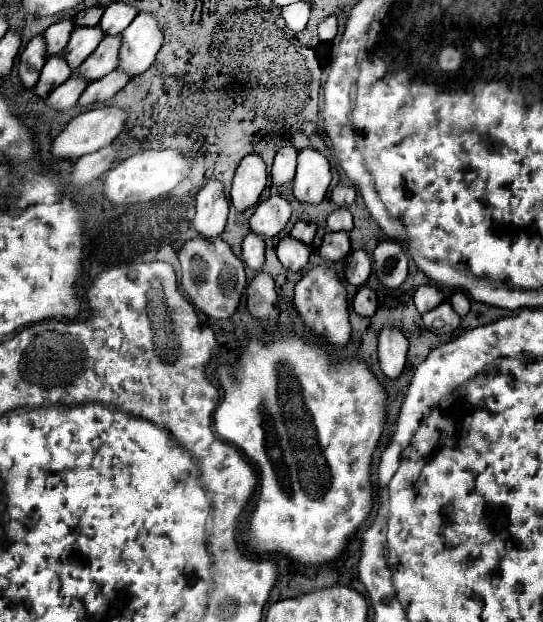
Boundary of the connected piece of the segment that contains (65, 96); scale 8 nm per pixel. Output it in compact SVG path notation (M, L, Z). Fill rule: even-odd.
M73 72L63 84L59 84L55 90L51 90L51 94L47 96L47 104L55 110L69 110L77 104L79 96L87 88L87 84L89 84L87 78Z

